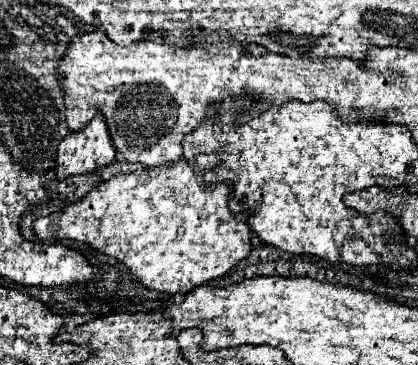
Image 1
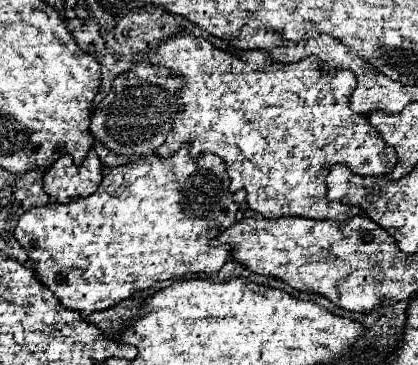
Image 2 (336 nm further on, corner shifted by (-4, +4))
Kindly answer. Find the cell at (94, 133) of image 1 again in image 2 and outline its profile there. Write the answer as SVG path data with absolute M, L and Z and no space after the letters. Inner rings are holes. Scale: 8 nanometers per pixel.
M92 148L84 162L76 166L68 154L60 156L44 174L44 192L58 202L72 202L96 192L104 166Z

